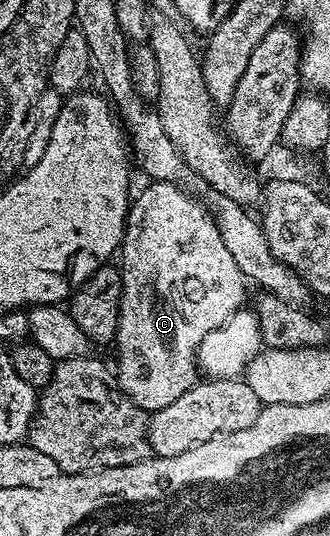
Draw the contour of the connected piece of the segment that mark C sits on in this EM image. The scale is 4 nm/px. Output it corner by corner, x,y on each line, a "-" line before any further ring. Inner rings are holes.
147,182
147,187
142,192
133,196
130,211
126,215
126,234
122,237
122,246
120,256
120,270
122,273
122,300
120,301
120,317
118,318
118,338
116,348
118,347
118,367
116,366
116,378
122,392
137,405
140,410
153,413
160,409
168,409
172,401
184,397
188,389
192,389
200,381
200,368
198,366
198,350
208,337
216,329
220,329
237,311
243,310
246,299
246,287
248,280
242,275
239,266
236,265
235,258
228,253
227,246
224,245
223,238
220,237
220,230
217,229
217,221
207,211
205,204
199,201
195,196
183,191
175,184

